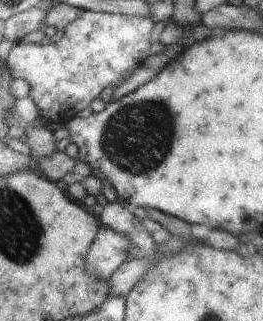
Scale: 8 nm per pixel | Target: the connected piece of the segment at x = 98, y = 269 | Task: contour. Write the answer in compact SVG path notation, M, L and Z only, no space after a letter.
M108 227L100 228L84 255L84 267L96 279L108 280L127 259L128 251L130 239L124 233L112 231Z

